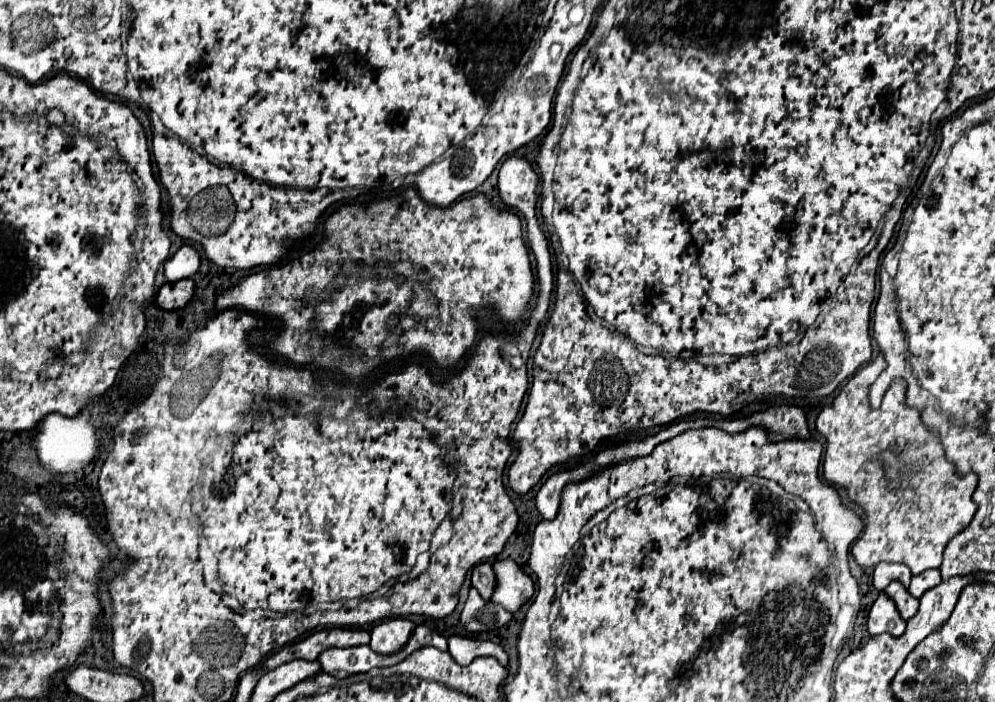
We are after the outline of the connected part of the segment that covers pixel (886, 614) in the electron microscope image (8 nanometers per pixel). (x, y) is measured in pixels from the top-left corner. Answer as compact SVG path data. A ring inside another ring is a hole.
M880 592L878 600L872 604L866 626L872 636L882 634L882 632L890 632L892 636L900 636L904 632L906 622L900 618L900 614L896 614L896 604L892 602L892 598L888 598L884 592Z

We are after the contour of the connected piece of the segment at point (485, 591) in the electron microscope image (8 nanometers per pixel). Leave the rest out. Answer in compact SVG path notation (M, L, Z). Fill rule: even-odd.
M490 562L476 564L474 570L472 570L472 586L480 592L482 598L488 600L492 596L494 584L496 584L496 578L494 578L494 572L492 572L492 564Z

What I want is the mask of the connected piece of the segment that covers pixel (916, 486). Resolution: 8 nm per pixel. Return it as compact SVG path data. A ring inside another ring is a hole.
M882 354L864 368L860 368L848 384L842 388L842 392L834 398L830 406L826 406L818 418L816 418L816 430L826 438L826 452L824 452L824 478L830 484L844 486L848 490L848 496L854 504L858 504L864 510L864 530L856 544L852 546L852 554L856 562L862 568L876 566L878 562L902 562L906 564L912 574L920 574L928 568L938 568L942 564L942 552L950 538L954 538L958 532L962 532L974 512L976 504L972 502L972 492L976 488L976 474L968 474L964 478L958 478L954 472L954 466L944 458L944 450L940 442L934 440L934 436L924 428L920 422L918 410L906 406L904 402L882 402L878 410L870 410L868 406L868 386L878 378L878 374L884 370L884 358ZM894 446L900 446L896 452L898 458L898 476L888 478L886 466L882 462L884 452L892 452ZM912 490L914 498L906 500L904 492Z

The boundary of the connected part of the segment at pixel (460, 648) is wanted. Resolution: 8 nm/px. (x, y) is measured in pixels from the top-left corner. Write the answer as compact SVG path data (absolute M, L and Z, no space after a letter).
M452 636L452 638L448 638L448 646L450 646L448 652L452 654L452 658L462 666L470 664L478 656L494 656L502 666L506 666L506 662L508 662L508 656L502 650L502 646L494 644L494 642Z

